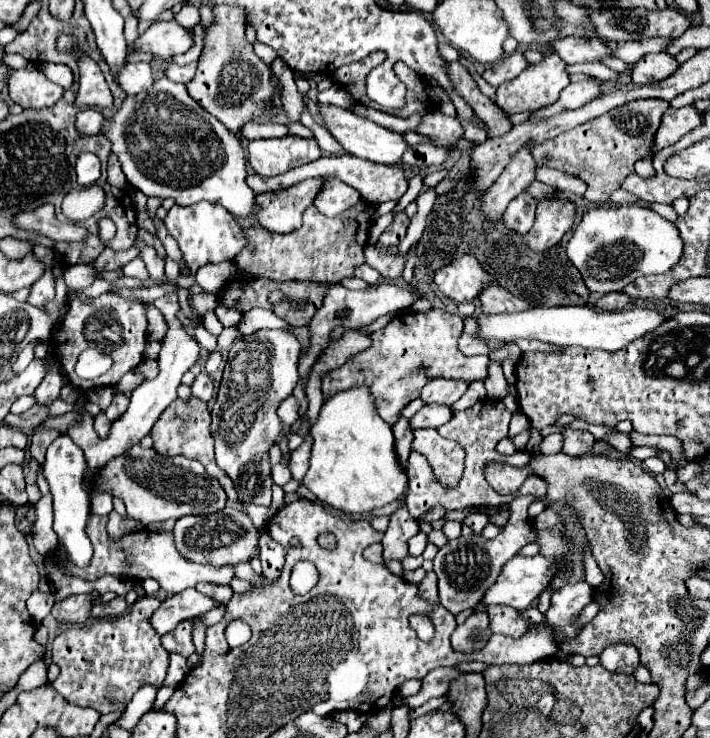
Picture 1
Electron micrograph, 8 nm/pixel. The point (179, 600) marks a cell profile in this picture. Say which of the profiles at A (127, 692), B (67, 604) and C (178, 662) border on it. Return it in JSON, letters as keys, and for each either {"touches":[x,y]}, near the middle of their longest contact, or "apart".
{"A":{"touches":[150,621]},"B":"apart","C":"apart"}

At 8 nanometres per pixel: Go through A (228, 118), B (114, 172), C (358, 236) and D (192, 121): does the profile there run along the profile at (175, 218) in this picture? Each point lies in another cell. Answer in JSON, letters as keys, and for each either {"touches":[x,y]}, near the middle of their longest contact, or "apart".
{"A":"apart","B":"apart","C":{"touches":[246,248]},"D":{"touches":[208,202]}}

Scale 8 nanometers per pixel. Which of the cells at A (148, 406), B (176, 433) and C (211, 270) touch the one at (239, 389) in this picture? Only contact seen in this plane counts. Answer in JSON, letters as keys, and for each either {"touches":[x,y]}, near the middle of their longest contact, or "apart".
{"A":"apart","B":{"touches":[226,472]},"C":"apart"}

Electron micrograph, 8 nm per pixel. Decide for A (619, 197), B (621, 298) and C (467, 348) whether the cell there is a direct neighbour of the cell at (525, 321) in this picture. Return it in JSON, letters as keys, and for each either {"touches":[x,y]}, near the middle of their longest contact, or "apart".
{"A":"apart","B":{"touches":[613,310]},"C":{"touches":[478,331]}}

